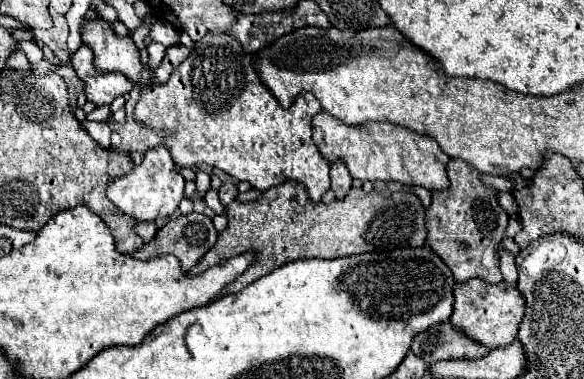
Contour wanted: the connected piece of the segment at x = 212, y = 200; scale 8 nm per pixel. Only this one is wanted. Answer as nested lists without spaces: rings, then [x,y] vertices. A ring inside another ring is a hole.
[[[209,189],[207,191],[207,195],[203,197],[203,201],[207,203],[207,207],[211,207],[216,214],[226,215],[226,209],[221,205],[221,201],[219,201],[219,197],[217,197],[217,191],[215,189]]]

